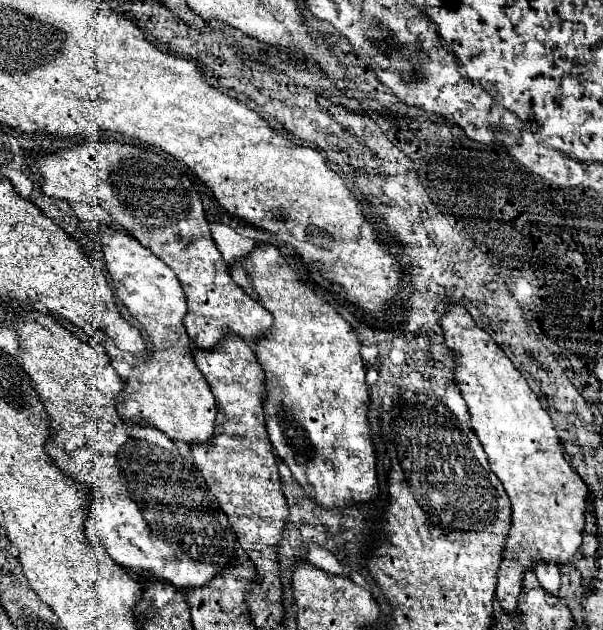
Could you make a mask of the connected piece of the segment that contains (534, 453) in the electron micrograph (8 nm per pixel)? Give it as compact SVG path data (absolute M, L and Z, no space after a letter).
M451 306L447 314L441 318L441 328L447 346L457 354L457 368L455 368L455 382L461 388L461 396L467 402L471 414L471 426L487 454L491 470L497 474L505 492L509 494L513 516L511 516L511 532L507 538L507 550L503 554L503 566L499 568L499 582L497 582L497 600L507 614L517 612L517 598L523 586L523 574L537 564L553 562L555 566L563 566L571 562L583 542L583 528L585 528L585 510L587 510L587 486L581 476L571 468L563 450L563 444L557 436L551 416L539 400L535 398L533 390L529 388L527 380L521 372L511 364L505 352L497 346L497 342L481 330L469 312L461 306Z

